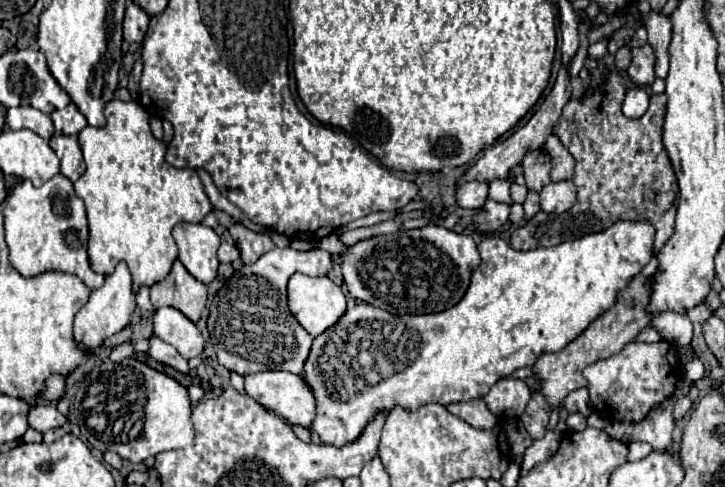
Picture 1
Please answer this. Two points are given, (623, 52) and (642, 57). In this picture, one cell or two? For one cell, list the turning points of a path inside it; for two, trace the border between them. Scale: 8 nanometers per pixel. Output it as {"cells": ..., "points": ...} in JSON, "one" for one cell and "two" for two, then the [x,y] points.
{"cells":"two","points":[[625,73],[627,69],[630,67],[630,64],[632,63],[631,48]]}

